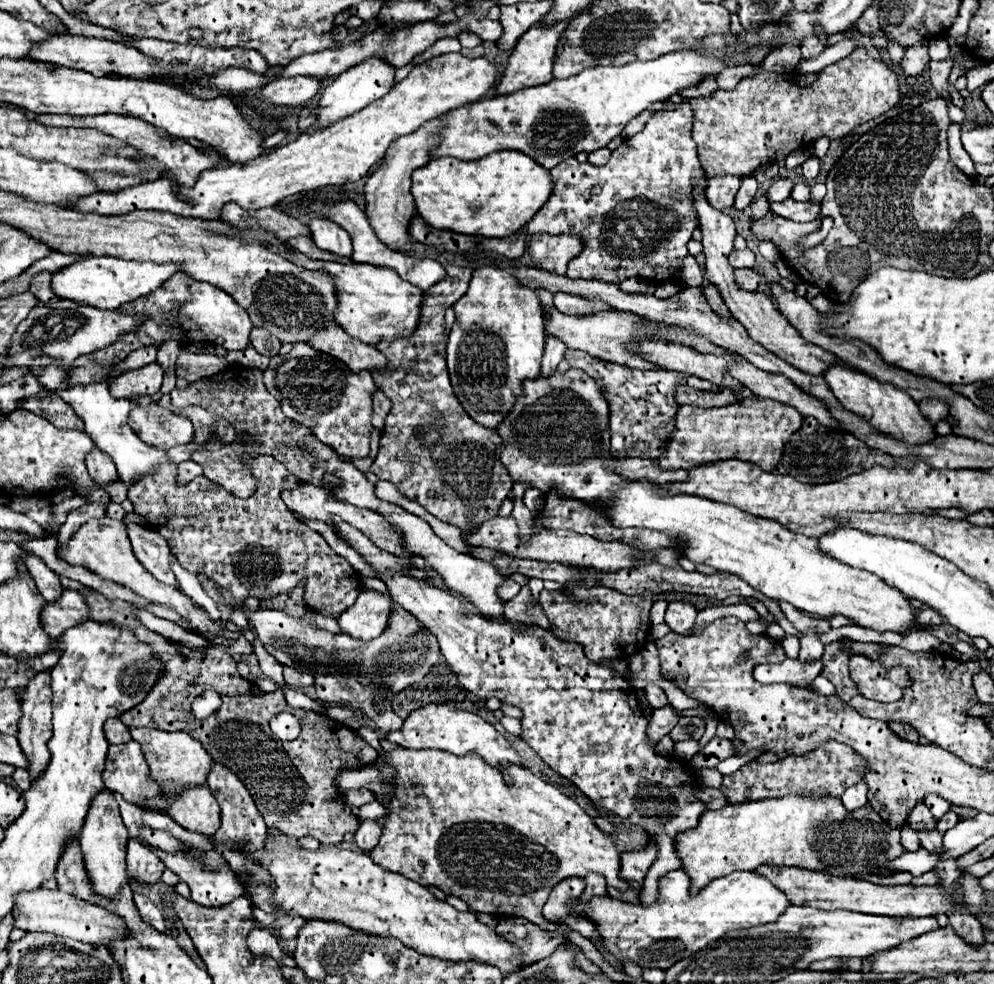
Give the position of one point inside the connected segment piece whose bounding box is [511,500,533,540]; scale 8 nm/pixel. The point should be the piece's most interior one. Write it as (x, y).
(524, 518)

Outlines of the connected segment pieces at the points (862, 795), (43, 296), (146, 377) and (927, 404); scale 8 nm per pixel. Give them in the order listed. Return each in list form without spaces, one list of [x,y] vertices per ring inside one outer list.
[[[857,782],[857,784],[849,786],[843,792],[841,800],[843,800],[843,804],[845,804],[847,810],[855,810],[855,808],[861,808],[861,806],[867,804],[867,792],[869,792],[867,784],[865,782]]]
[[[41,272],[31,280],[31,288],[29,288],[35,296],[39,296],[41,302],[51,302],[57,300],[57,294],[51,288],[51,274],[49,272]]]
[[[151,362],[143,368],[129,370],[117,378],[113,378],[111,384],[111,394],[115,398],[131,398],[131,396],[141,396],[141,394],[155,394],[161,388],[165,370],[161,364]]]
[[[937,398],[921,400],[921,402],[919,402],[919,410],[921,410],[921,414],[923,414],[933,426],[949,414],[949,406],[947,406],[947,402],[937,400]]]

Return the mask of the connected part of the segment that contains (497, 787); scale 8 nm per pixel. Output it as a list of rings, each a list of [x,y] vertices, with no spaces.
[[[395,748],[395,750],[387,752],[387,760],[397,770],[395,796],[387,804],[387,808],[391,812],[387,816],[379,818],[379,822],[383,824],[383,834],[381,834],[379,844],[371,850],[371,858],[377,860],[377,864],[383,866],[385,870],[403,874],[403,876],[407,876],[409,880],[413,880],[413,882],[417,882],[421,886],[429,886],[431,884],[431,886],[441,888],[445,894],[459,896],[475,912],[485,912],[485,914],[497,916],[497,918],[499,916],[521,916],[521,918],[525,918],[525,920],[541,926],[543,930],[557,930],[559,928],[559,925],[553,925],[541,916],[541,908],[543,908],[549,892],[555,888],[555,884],[559,884],[565,878],[585,878],[587,874],[595,872],[595,874],[605,876],[607,884],[613,886],[613,888],[617,888],[617,890],[629,888],[629,880],[623,880],[619,876],[619,872],[621,872],[621,852],[619,852],[613,836],[611,834],[605,834],[603,830],[599,830],[595,826],[593,818],[589,814],[585,814],[585,810],[575,800],[571,800],[559,788],[547,784],[547,782],[544,782],[525,767],[514,764],[514,771],[511,771],[513,786],[507,786],[500,769],[493,768],[491,764],[485,764],[485,760],[481,760],[481,756],[475,756],[475,754],[455,756],[451,752],[441,752],[441,750],[405,750],[405,748]]]

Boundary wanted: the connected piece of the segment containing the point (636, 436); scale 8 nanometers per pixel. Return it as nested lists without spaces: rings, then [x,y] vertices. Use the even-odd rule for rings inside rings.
[[[573,350],[567,354],[571,368],[583,368],[603,388],[611,406],[611,450],[613,458],[659,458],[675,430],[677,402],[673,398],[679,386],[677,372],[641,372],[623,364],[607,364],[587,352]]]

